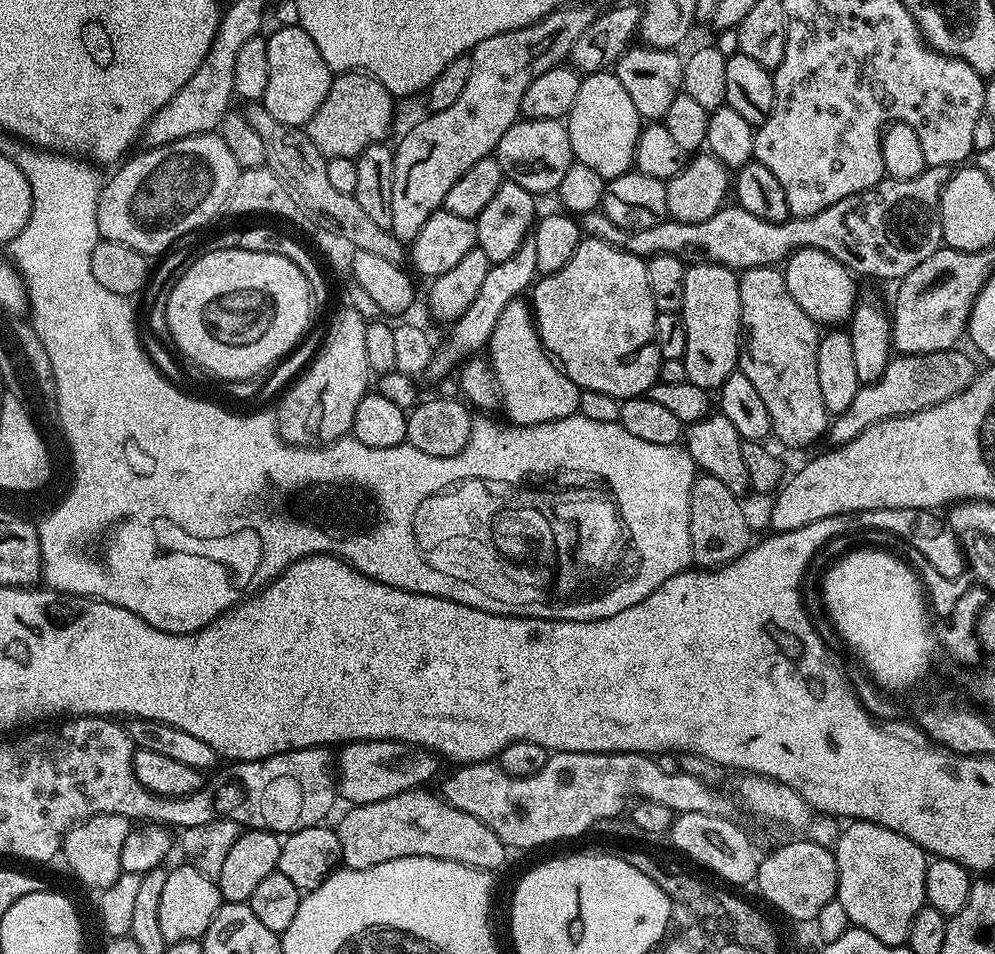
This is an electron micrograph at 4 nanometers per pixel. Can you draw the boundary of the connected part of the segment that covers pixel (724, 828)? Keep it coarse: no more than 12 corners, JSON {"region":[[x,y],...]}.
{"region":[[715,811],[682,812],[667,839],[725,885],[756,879],[752,840]]}

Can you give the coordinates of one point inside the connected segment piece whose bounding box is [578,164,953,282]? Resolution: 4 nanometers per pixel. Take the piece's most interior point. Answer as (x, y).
(884, 231)

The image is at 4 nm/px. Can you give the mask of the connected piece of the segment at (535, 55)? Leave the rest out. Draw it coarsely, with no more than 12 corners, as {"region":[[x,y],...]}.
{"region":[[597,9],[478,42],[462,95],[395,145],[390,230],[415,240],[495,153]]}

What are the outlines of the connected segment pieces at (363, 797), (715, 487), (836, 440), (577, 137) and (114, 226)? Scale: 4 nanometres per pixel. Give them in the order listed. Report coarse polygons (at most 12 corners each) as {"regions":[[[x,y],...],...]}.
{"regions":[[[397,740],[339,749],[336,782],[349,805],[423,788],[441,761]],[[697,475],[690,490],[690,546],[701,569],[752,547],[741,497]],[[951,348],[893,355],[829,423],[839,446],[874,422],[970,386],[978,364]],[[615,71],[581,79],[566,123],[575,163],[633,167],[642,118]],[[218,134],[125,159],[103,239],[152,258],[223,213],[242,169]]]}

